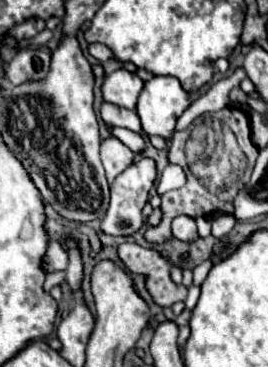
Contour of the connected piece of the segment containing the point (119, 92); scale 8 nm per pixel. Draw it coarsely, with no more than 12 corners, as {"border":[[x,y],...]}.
{"border":[[118,69],[106,75],[104,101],[134,109],[144,81]]}

